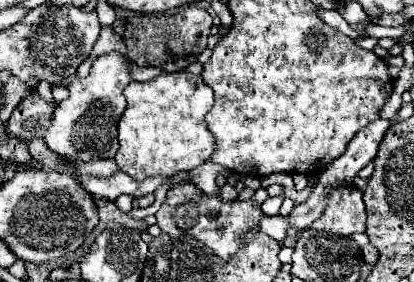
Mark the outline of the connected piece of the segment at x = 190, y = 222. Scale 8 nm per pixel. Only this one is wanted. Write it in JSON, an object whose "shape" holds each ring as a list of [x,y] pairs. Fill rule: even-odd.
{"shape":[[[185,183],[185,185],[175,185],[167,193],[167,197],[155,217],[157,217],[157,225],[163,233],[167,233],[171,237],[181,237],[181,235],[197,237],[203,245],[207,245],[223,261],[227,261],[229,255],[241,247],[241,235],[247,231],[253,231],[253,227],[257,225],[257,221],[263,215],[261,209],[255,207],[255,203],[263,203],[267,197],[269,197],[267,189],[261,187],[255,191],[253,199],[225,203],[225,201],[219,201],[217,197],[205,195],[197,185]]]}

